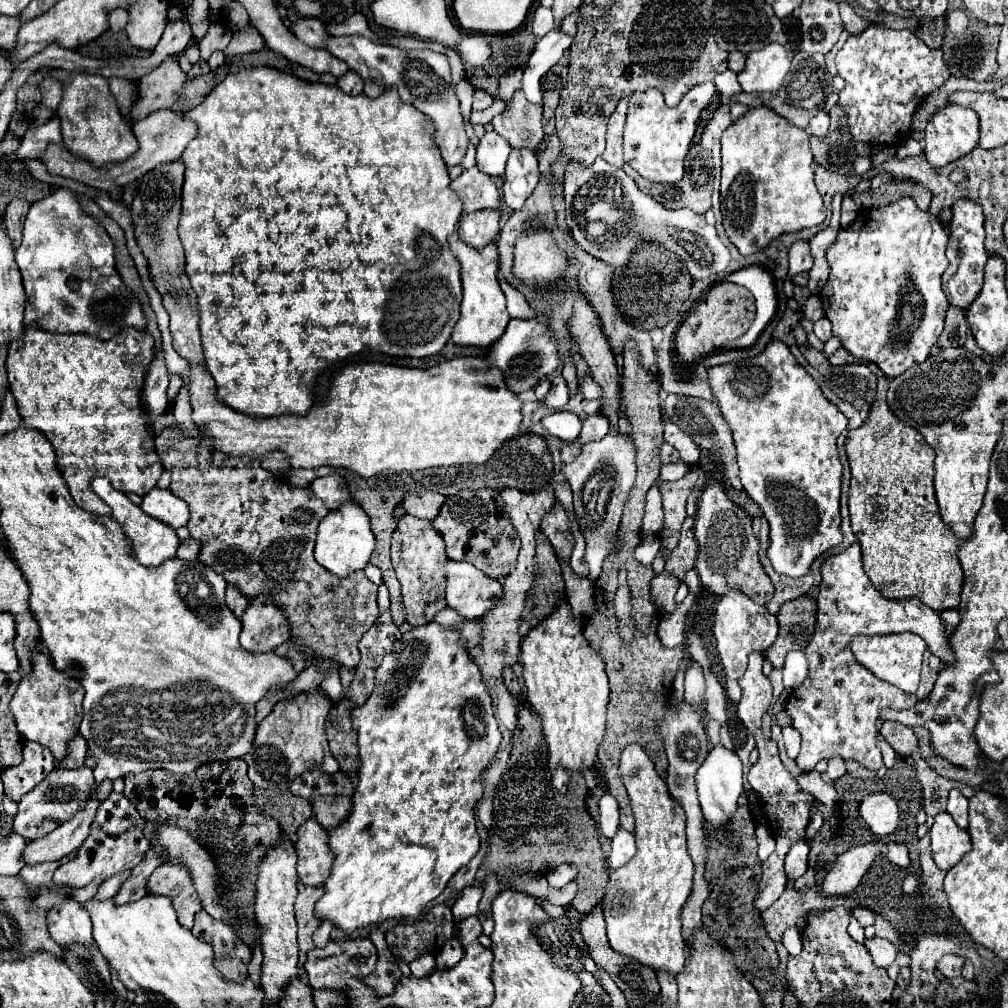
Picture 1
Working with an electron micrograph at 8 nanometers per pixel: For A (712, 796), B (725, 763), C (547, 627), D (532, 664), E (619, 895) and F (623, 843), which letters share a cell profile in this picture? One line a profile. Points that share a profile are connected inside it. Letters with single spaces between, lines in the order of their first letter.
A B
C D
E
F

